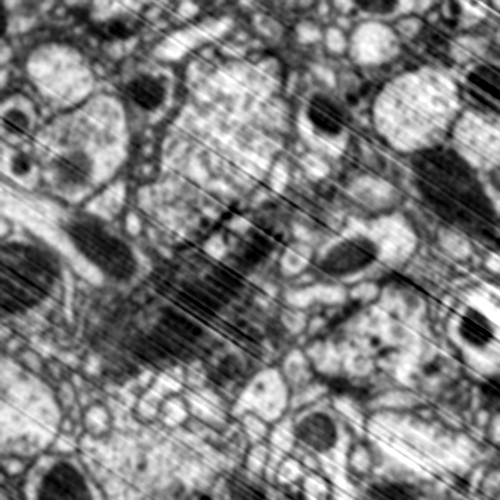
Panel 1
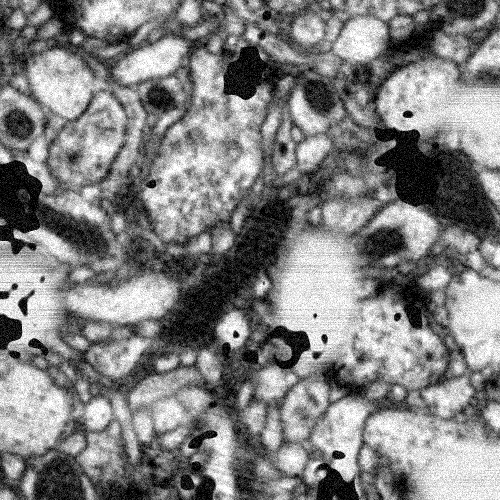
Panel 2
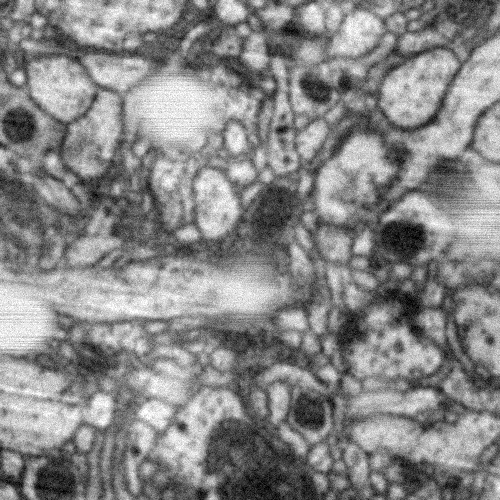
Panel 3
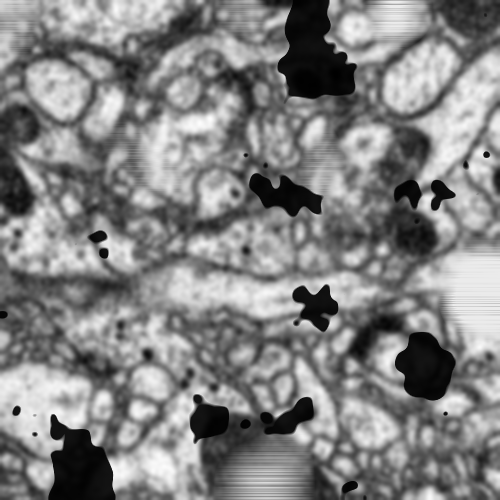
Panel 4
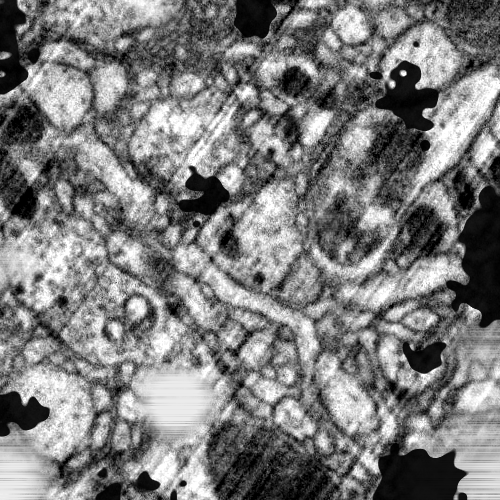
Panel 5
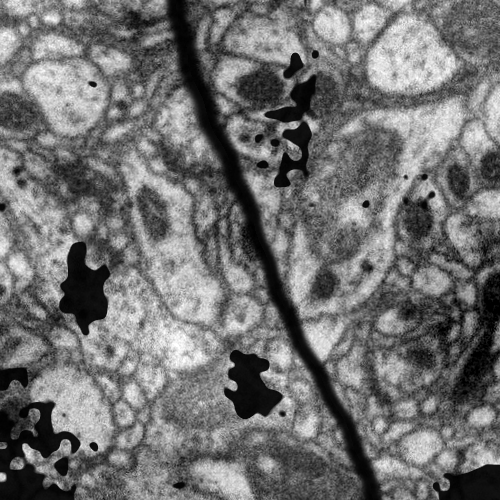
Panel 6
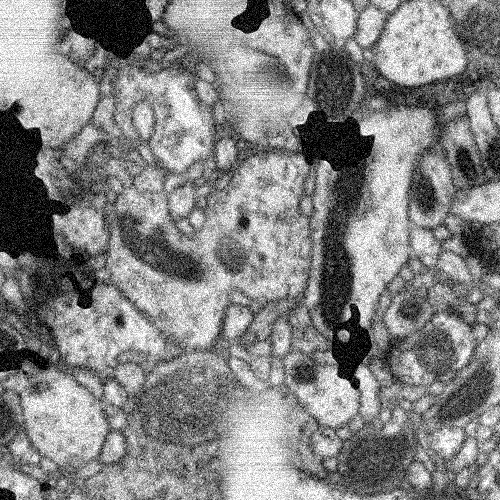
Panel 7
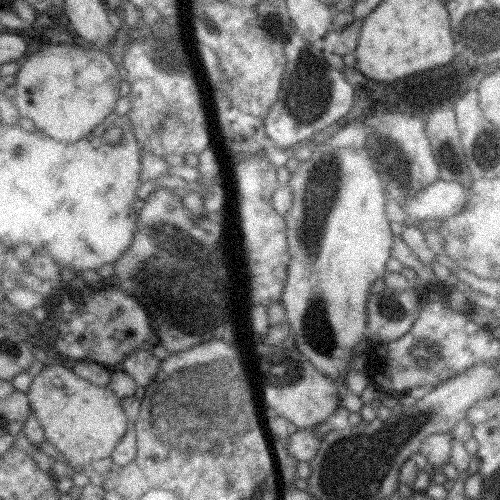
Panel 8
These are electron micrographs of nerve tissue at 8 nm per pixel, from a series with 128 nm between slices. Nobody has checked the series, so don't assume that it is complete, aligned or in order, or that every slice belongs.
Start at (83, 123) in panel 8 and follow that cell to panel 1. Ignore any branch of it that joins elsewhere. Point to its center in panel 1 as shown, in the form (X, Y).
(62, 74)

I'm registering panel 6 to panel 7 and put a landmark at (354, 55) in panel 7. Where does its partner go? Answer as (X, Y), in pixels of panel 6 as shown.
(343, 59)

